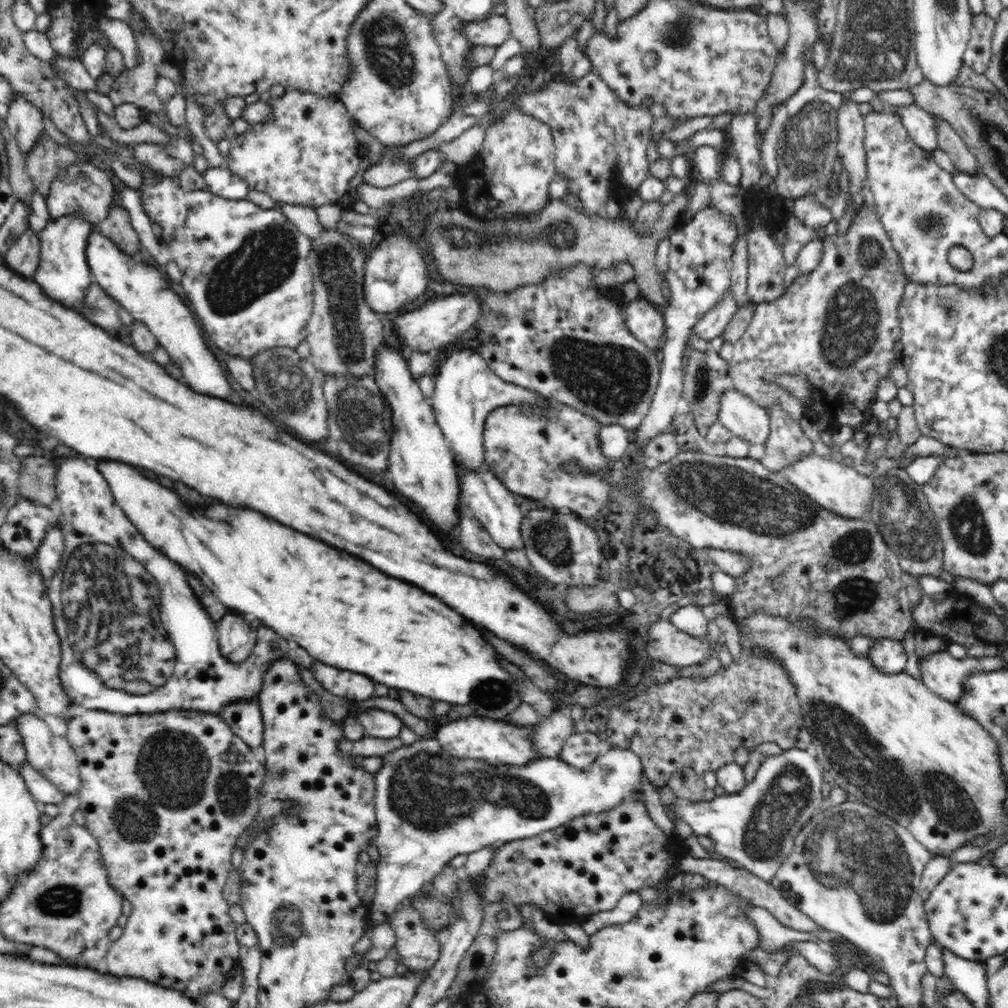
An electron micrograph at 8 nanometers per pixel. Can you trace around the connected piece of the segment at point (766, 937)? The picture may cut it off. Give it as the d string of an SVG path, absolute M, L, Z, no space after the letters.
M748 903L746 915L752 919L755 927L760 931L760 948L766 950L769 954L776 954L777 950L792 942L810 941L829 950L833 947L831 944L823 944L814 932L800 932L788 926L782 925L768 910L760 906Z

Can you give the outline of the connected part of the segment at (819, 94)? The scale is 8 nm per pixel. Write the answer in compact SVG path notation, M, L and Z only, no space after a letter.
M812 62L804 67L804 82L800 88L784 103L789 116L794 116L799 113L806 105L814 101L828 103L832 109L838 110L842 101L843 94L826 90L819 84L816 75L815 64Z

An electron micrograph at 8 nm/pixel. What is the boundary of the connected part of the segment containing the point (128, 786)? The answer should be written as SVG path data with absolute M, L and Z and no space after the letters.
M87 709L84 714L66 720L66 737L73 746L79 760L80 792L78 792L79 809L85 814L85 827L94 835L100 845L103 863L109 875L110 885L130 901L132 912L128 922L122 929L122 936L113 942L103 959L102 969L110 975L142 978L164 988L180 991L194 1002L201 1002L204 994L220 993L226 977L238 965L240 946L237 940L237 925L229 916L231 906L223 896L223 889L233 871L232 852L250 824L254 824L260 799L258 788L262 786L266 769L254 757L250 748L240 737L234 734L230 725L220 715L210 716L207 712L192 712L192 710L170 710L170 712L154 712L142 716L122 716L108 714L103 710Z

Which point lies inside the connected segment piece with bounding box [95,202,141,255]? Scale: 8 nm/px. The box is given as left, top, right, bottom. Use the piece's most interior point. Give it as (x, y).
(116, 226)

